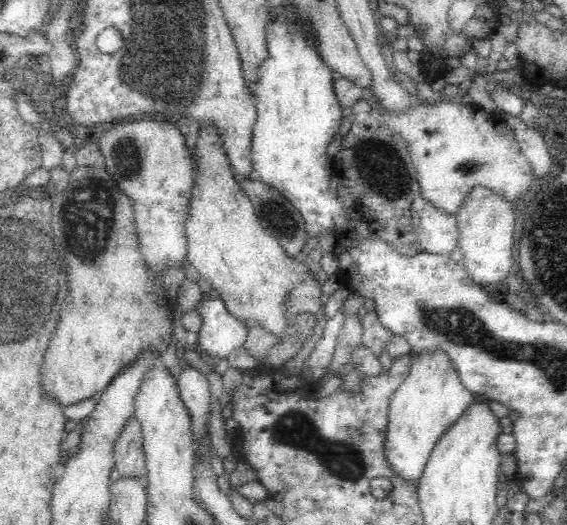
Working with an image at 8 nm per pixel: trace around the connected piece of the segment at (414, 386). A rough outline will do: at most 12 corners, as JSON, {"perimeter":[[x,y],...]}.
{"perimeter":[[445,352],[411,353],[383,450],[417,492],[473,396]]}

